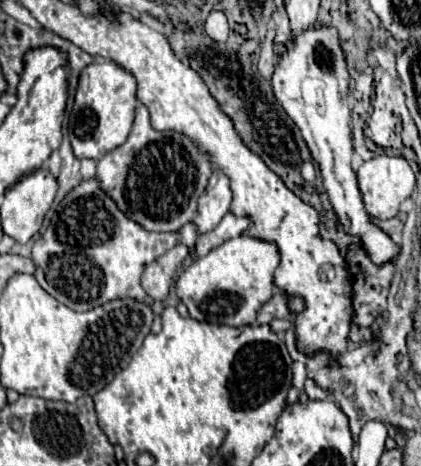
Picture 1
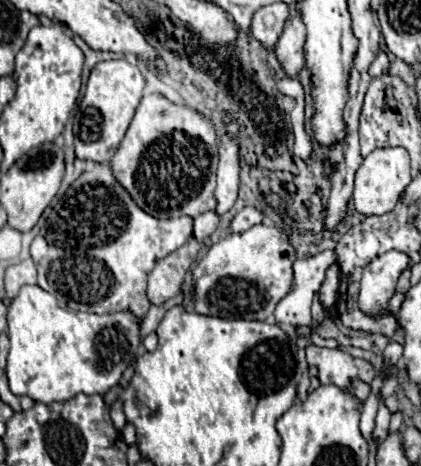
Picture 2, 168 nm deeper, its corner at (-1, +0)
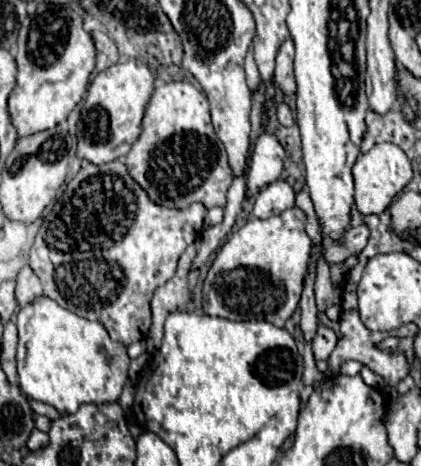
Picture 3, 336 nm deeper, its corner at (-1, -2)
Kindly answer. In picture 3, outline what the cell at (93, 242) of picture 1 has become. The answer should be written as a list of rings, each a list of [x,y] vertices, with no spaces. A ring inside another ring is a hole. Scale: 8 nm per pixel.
[[[118,160],[104,166],[84,162],[52,206],[52,212],[44,218],[30,252],[30,268],[40,278],[44,296],[82,318],[102,320],[102,326],[112,340],[130,346],[146,338],[150,330],[150,298],[158,286],[176,274],[178,260],[186,246],[202,232],[204,216],[206,208],[200,202],[194,202],[184,210],[156,206]]]

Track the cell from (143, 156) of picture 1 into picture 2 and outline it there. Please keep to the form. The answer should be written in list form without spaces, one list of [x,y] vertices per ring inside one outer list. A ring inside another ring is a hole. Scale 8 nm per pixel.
[[[162,94],[144,96],[130,128],[110,160],[112,174],[132,196],[134,204],[160,220],[198,216],[214,210],[218,140],[208,118],[176,106]]]

